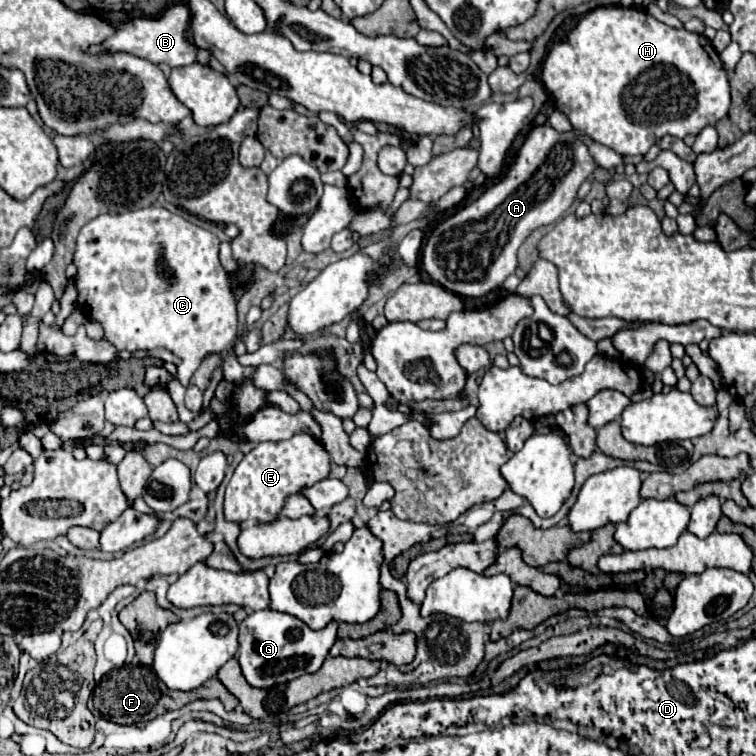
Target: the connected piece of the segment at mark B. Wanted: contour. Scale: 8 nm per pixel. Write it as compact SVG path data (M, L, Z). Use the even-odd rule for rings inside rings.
M180 1L180 3L174 3L174 5L166 7L160 13L160 17L136 17L130 23L124 23L122 27L118 27L116 35L106 39L102 45L90 47L90 53L98 53L98 51L104 51L104 49L126 51L130 55L148 59L152 63L166 63L170 67L192 65L196 61L198 49L188 39L188 25L190 25L190 13L188 13L186 3Z

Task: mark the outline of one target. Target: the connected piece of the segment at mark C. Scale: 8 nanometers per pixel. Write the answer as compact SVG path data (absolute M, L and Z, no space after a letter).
M146 207L138 211L128 211L122 215L100 215L86 223L80 229L78 241L76 241L76 253L74 253L74 265L78 267L76 275L76 289L78 289L78 309L92 321L98 321L104 327L106 341L110 341L116 349L166 349L174 353L180 363L176 365L176 377L186 387L194 371L200 367L206 355L220 355L222 369L226 373L226 379L236 385L236 381L244 381L244 377L252 377L252 385L256 389L264 391L284 391L294 401L298 401L302 411L312 413L314 421L322 427L322 445L332 455L332 461L336 465L344 467L366 467L366 455L356 451L348 443L348 435L342 429L342 419L338 419L332 413L324 413L296 389L296 385L288 385L284 381L284 373L278 365L260 365L260 367L244 367L234 357L234 339L236 339L236 299L230 289L228 275L224 267L218 261L218 247L220 239L186 221L180 215L170 213L164 207Z

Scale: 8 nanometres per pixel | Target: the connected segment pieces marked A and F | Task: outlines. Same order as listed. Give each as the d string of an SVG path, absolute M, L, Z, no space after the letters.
M550 125L534 127L506 179L490 187L476 201L440 223L422 251L426 273L444 289L480 297L500 287L516 271L516 249L536 227L550 225L574 203L578 187L594 173L596 163L574 131L558 133Z
M130 665L130 667L122 667L122 669L114 669L108 675L102 677L102 681L96 685L94 693L92 693L92 701L94 707L100 711L102 717L106 717L112 723L118 725L134 725L134 723L146 723L156 719L158 715L172 711L172 709L180 709L190 701L196 699L220 699L226 707L226 711L234 711L234 707L238 705L238 699L234 695L230 695L226 691L226 687L218 681L206 681L200 689L194 689L192 693L180 693L180 691L170 691L154 673L152 667L146 665Z

